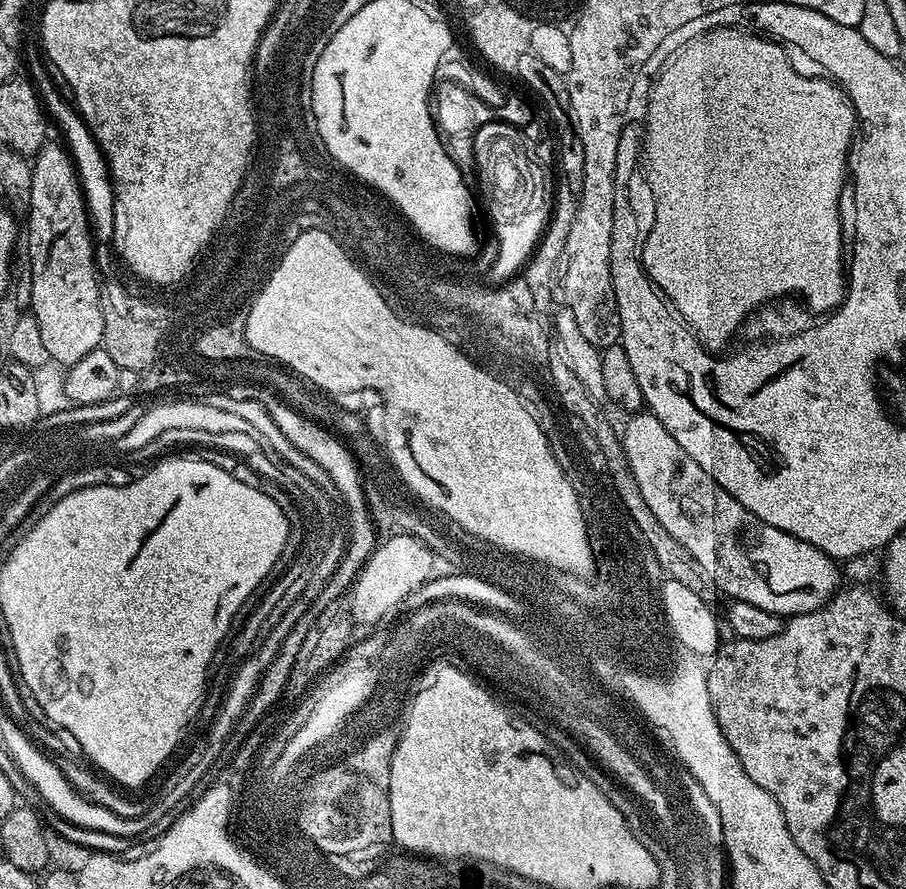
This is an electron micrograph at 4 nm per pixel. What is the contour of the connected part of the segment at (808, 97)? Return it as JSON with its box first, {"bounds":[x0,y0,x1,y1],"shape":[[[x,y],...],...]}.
{"bounds":[642,28,858,354],"shape":[[[712,28],[709,32],[704,32],[701,36],[692,36],[681,48],[673,50],[672,54],[665,58],[664,65],[660,68],[660,73],[656,76],[656,81],[652,84],[652,93],[648,96],[648,124],[642,141],[642,160],[646,165],[646,184],[652,188],[652,200],[656,203],[656,217],[652,220],[652,229],[647,229],[642,243],[642,259],[644,270],[648,273],[648,279],[656,285],[657,289],[666,297],[667,303],[674,309],[675,315],[686,325],[689,332],[713,354],[720,354],[725,351],[728,339],[739,330],[744,324],[744,319],[751,314],[755,308],[760,308],[763,304],[768,304],[771,300],[776,300],[779,296],[788,296],[791,292],[800,292],[800,296],[819,314],[831,314],[844,303],[846,295],[846,266],[842,262],[842,232],[840,230],[840,195],[846,192],[846,177],[850,172],[850,149],[854,144],[854,133],[858,128],[858,117],[852,103],[848,101],[847,95],[839,84],[827,79],[814,76],[803,76],[790,66],[788,55],[781,50],[778,44],[767,36],[761,36],[755,31],[747,30],[743,32],[740,28]]]}

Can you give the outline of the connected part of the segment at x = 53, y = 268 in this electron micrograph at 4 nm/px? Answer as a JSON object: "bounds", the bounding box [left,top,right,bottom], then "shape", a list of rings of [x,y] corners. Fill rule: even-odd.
{"bounds":[28,143,104,366],"shape":[[[45,143],[32,160],[32,185],[30,186],[30,210],[28,223],[28,264],[32,267],[32,304],[30,311],[37,319],[42,345],[49,361],[57,360],[61,366],[86,358],[90,350],[101,347],[104,342],[101,281],[96,280],[96,256],[92,253],[94,241],[89,228],[88,211],[80,189],[80,180],[68,149],[63,143]]]}

